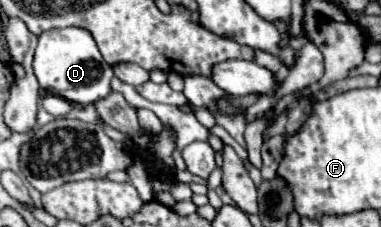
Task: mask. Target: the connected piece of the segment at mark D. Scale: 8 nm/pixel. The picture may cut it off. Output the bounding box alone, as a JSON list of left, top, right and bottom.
[33,27,113,105]

